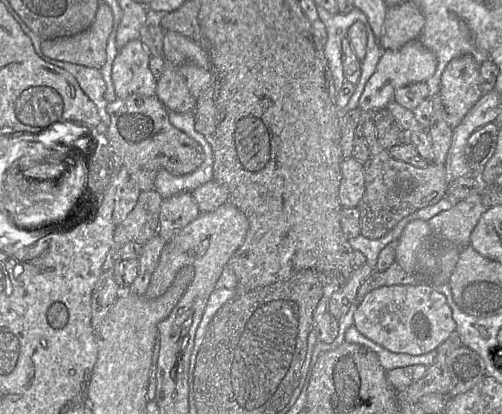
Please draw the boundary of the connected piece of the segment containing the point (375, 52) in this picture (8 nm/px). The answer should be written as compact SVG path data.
M365 22L364 25L367 25L365 29L367 33L367 45L366 45L366 55L364 59L361 61L361 75L358 82L355 85L355 90L352 96L350 97L347 105L341 111L339 111L341 115L344 115L349 110L357 108L365 84L367 83L371 75L374 73L376 66L379 62L379 59L384 50L380 46L376 37L374 36L374 33L370 27L369 22Z

